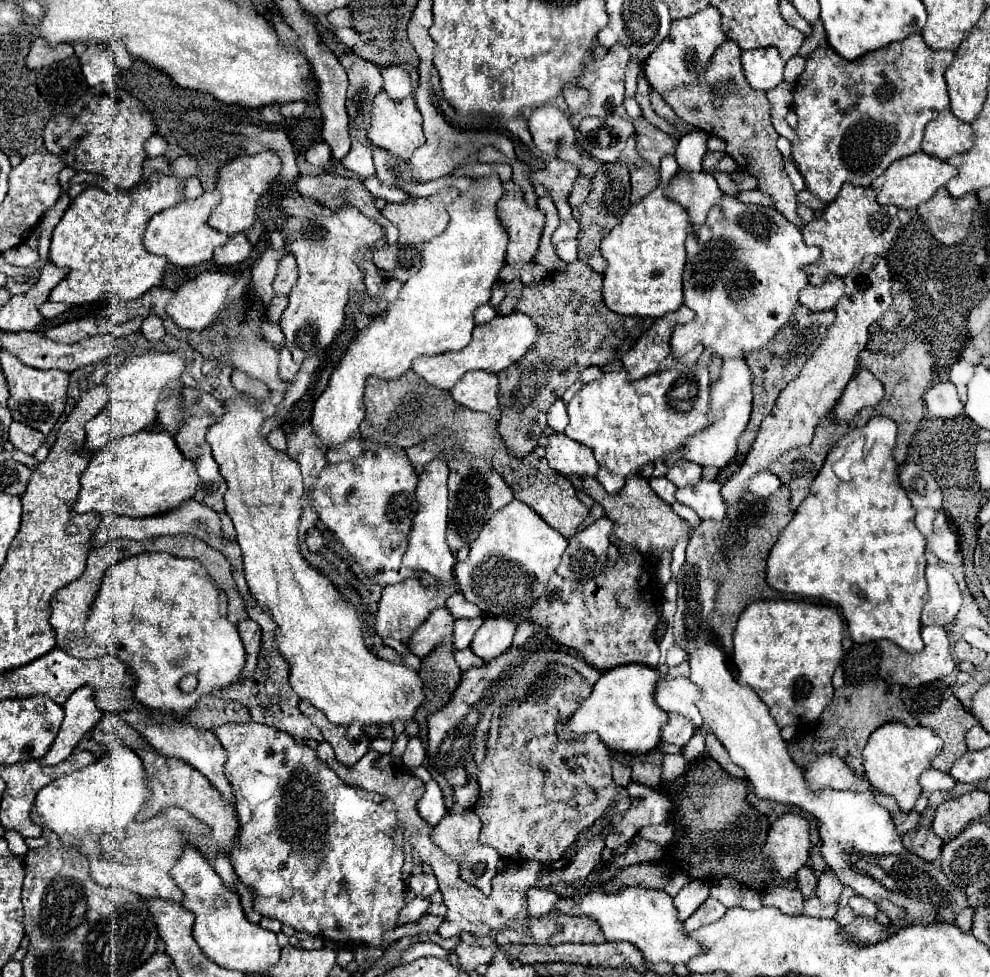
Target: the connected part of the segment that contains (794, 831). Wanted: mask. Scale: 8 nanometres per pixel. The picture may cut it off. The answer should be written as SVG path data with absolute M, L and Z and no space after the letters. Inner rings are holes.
M798 814L780 816L762 848L762 856L768 858L774 870L784 878L794 878L794 874L806 864L810 850L808 822Z

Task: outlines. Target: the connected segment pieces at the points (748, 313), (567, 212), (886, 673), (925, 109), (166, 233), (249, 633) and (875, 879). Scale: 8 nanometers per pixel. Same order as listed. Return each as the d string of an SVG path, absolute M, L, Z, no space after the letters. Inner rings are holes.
M724 194L720 204L716 204L704 224L692 224L686 238L688 260L684 266L684 304L696 312L694 320L676 326L670 346L672 354L678 358L692 350L698 342L710 348L720 358L742 358L746 352L762 348L790 318L798 306L798 292L808 284L804 266L820 258L818 246L806 246L800 228L788 222L776 208L748 206L736 196ZM710 242L726 242L732 250L706 250Z
M556 200L556 208L560 212L560 226L552 234L552 242L562 242L568 238L576 238L578 234L578 222L572 218L572 210L568 200Z
M924 626L922 628L922 640L924 640L924 650L918 654L910 654L906 650L902 650L900 646L888 642L888 640L880 640L880 678L886 682L896 682L902 686L920 686L920 684L928 684L934 680L940 680L944 676L950 676L956 668L952 652L950 652L950 642L948 642L948 634L942 626Z
M920 34L892 42L854 62L838 56L826 42L810 52L806 56L806 70L794 86L792 102L792 110L798 116L798 140L792 142L792 160L804 176L808 190L824 204L830 204L842 184L850 182L852 186L866 188L884 174L892 162L918 152L926 124L950 108L944 72L952 64L952 58L952 50L932 50Z
M216 190L204 192L196 200L182 200L178 206L156 214L148 222L148 226L144 230L144 238L142 238L148 252L152 252L156 256L164 256L174 266L182 266L182 268L192 268L192 266L198 266L202 262L212 260L214 248L220 244L226 244L230 240L228 234L222 234L206 224L208 216L210 216L214 204L218 204L218 200L220 200L220 196Z
M254 620L240 622L238 632L240 632L240 638L242 638L244 648L246 648L246 666L244 666L244 670L238 678L238 682L244 682L254 674L254 668L257 666L262 632L260 632L260 626Z
M712 642L700 644L696 652L688 654L688 664L690 680L700 688L700 700L696 706L704 718L704 724L688 742L686 748L690 754L684 754L686 760L696 756L696 748L704 744L706 734L714 734L728 750L732 762L744 768L746 780L752 784L758 798L784 806L796 806L818 820L822 858L844 886L850 886L856 894L868 900L886 898L892 904L904 908L910 918L924 918L928 922L946 924L954 922L954 918L968 906L966 896L960 894L952 884L946 884L950 880L946 880L940 866L924 862L902 846L890 814L880 804L876 804L874 792L870 788L864 792L808 788L804 772L790 758L788 744L782 738L776 720L772 720L768 706L760 702L752 688L740 686L732 678L720 648Z

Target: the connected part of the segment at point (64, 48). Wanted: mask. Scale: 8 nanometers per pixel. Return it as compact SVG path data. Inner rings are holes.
M36 38L32 42L30 52L28 52L26 66L36 70L36 68L50 66L50 64L54 64L58 60L66 60L68 56L72 56L72 46L70 44L60 44L58 48L48 48L40 38Z

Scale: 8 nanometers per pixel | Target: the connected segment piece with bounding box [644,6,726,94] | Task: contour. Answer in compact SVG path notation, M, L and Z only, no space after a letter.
M712 6L696 12L694 16L674 20L670 26L670 34L644 62L644 76L646 76L648 84L658 94L664 94L672 88L680 88L680 86L688 86L688 84L698 82L698 76L706 70L714 50L724 40L726 40L726 36L720 28L720 12Z

